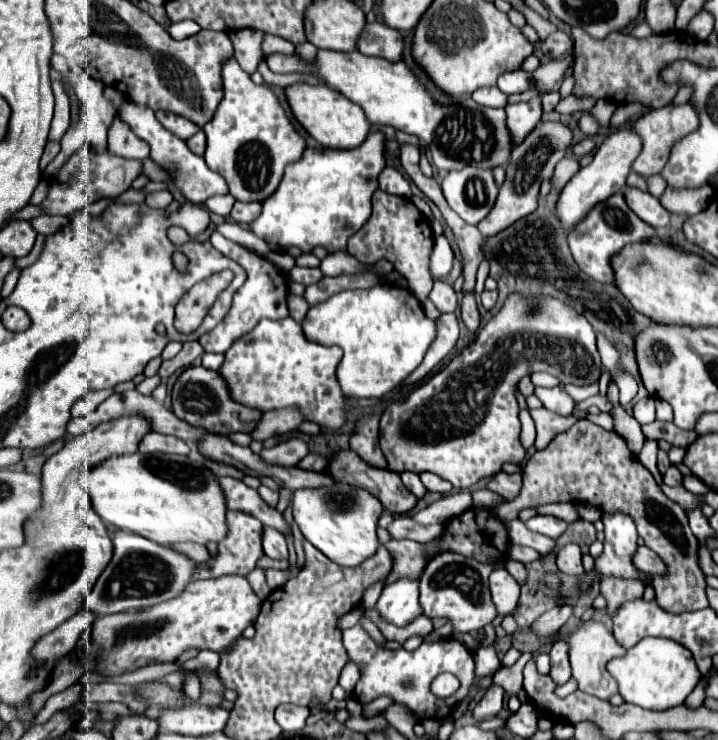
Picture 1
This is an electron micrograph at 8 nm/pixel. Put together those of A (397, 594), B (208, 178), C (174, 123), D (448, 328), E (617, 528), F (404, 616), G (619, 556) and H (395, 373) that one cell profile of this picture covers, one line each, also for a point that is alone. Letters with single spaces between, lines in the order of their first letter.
A F
B
C
D
E G
H

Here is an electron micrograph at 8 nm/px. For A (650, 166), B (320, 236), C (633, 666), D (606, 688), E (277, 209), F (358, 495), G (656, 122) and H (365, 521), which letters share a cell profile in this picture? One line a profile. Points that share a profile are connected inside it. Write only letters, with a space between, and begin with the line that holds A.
A G
B E
C
D
F H

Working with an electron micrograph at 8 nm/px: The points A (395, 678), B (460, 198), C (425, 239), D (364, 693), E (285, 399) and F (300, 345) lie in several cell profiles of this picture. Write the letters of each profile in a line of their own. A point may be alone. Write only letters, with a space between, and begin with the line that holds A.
A D
B
C
E F

